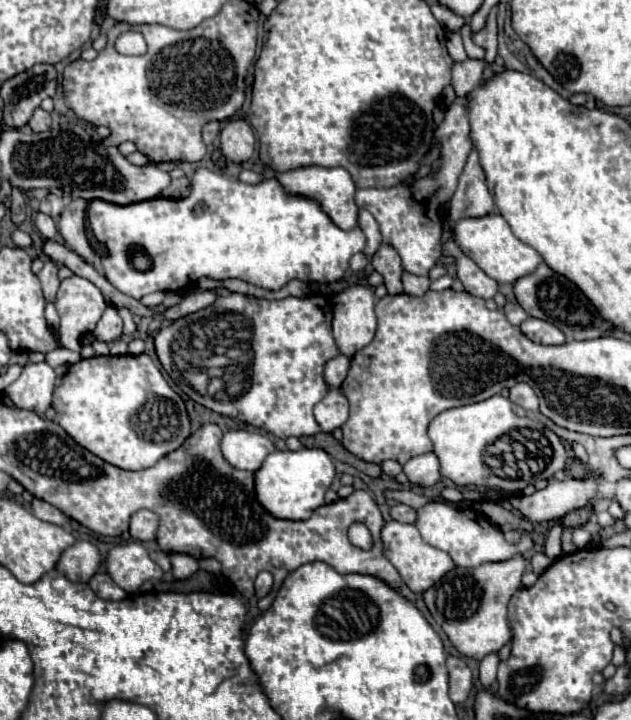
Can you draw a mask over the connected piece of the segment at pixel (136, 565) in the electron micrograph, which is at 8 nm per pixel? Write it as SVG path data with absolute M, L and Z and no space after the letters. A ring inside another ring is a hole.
M126 542L114 546L106 558L108 574L126 592L136 592L146 580L160 580L162 568L148 556L142 542Z

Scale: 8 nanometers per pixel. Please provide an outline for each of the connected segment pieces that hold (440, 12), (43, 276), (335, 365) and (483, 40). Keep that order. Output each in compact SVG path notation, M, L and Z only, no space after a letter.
M434 4L434 6L432 6L432 12L434 12L434 18L436 18L446 30L452 30L452 32L460 30L460 28L464 26L464 22L466 22L462 16L454 14L450 8L440 6L440 4Z
M46 260L44 268L38 272L38 278L40 278L40 284L42 284L46 300L54 300L58 284L60 284L60 280L58 280L58 266L52 260Z
M338 354L326 364L326 382L330 384L330 388L338 388L344 382L348 368L350 368L350 358L344 354Z
M496 8L488 14L484 28L480 32L472 34L472 40L478 42L486 50L484 60L494 62L494 58L496 58Z

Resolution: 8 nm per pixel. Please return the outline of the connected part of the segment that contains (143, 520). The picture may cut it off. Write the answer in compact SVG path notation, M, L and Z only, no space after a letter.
M138 510L130 518L130 536L134 540L156 540L156 528L158 528L158 516L150 510Z

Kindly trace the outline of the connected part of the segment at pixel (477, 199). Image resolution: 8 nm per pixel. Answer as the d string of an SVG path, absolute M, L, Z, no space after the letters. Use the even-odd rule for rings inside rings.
M472 150L468 162L460 174L460 184L456 194L448 204L448 220L450 220L450 240L454 240L452 226L460 218L480 218L490 214L494 208L492 194L486 188L486 176L478 162L478 152Z

